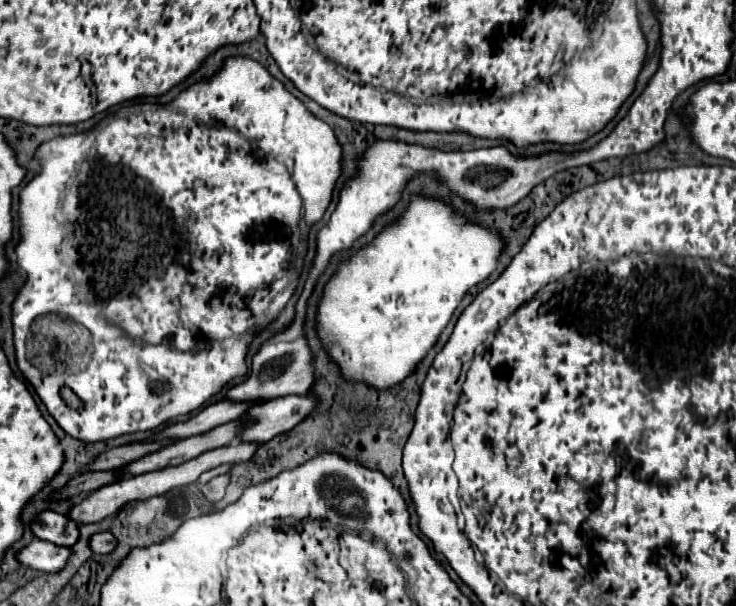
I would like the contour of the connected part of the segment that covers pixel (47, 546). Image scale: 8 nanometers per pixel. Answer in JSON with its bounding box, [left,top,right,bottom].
[18,540,72,572]

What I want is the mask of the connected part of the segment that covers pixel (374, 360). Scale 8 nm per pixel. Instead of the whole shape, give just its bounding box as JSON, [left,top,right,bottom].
[318,196,502,388]

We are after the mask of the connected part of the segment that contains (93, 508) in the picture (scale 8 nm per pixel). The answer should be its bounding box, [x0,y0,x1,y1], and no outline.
[70,442,260,524]

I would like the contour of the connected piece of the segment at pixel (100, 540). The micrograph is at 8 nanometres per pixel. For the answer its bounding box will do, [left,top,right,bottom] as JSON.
[92,532,118,554]

